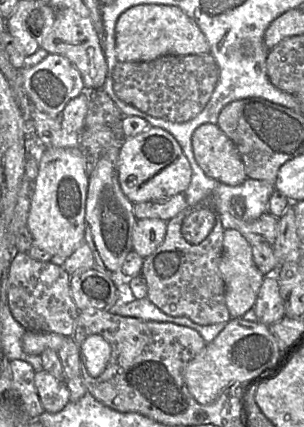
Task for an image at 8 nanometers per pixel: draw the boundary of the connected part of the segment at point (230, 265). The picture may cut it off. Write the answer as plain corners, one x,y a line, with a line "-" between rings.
224,230
223,254
219,271
226,287
225,301
232,319
241,318
253,309
265,276
257,268
252,254
252,245
238,230

